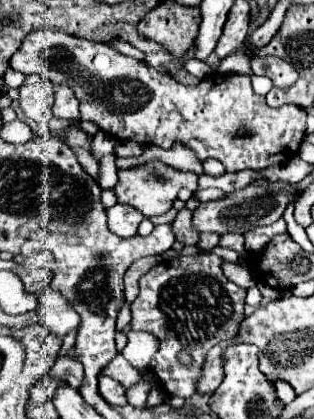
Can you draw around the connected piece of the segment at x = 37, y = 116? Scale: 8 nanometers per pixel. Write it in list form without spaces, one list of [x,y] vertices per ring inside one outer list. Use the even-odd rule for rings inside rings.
[[[42,80],[32,86],[20,88],[20,106],[28,118],[34,122],[48,122],[52,118],[54,90],[52,84]]]

